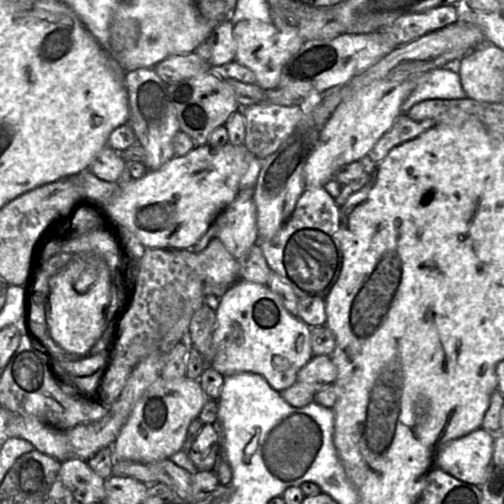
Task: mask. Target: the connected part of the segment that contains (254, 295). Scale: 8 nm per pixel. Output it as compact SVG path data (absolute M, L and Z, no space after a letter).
M239 279L219 299L214 334L216 354L207 366L224 377L241 372L263 376L278 392L297 382L297 374L313 357L311 327L290 314L268 285Z

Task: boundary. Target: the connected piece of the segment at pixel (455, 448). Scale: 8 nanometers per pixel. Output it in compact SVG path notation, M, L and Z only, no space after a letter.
M480 427L450 441L435 455L435 466L469 484L481 485L494 448L494 434Z

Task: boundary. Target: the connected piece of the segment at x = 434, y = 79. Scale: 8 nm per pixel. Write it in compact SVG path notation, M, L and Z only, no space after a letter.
M453 67L436 68L417 80L417 87L401 105L402 113L407 113L415 104L430 99L467 98L460 77Z

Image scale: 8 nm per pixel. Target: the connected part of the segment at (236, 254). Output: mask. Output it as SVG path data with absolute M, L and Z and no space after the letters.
M237 197L214 219L209 229L192 247L194 252L203 251L212 239L219 239L227 252L235 259L240 260L250 250L253 244L258 243L259 235L256 224L256 206L252 198Z

